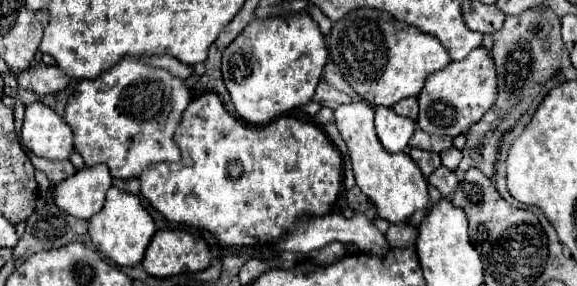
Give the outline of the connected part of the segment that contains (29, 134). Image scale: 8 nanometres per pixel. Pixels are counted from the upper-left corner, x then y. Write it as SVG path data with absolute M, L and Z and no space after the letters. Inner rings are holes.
M35 102L25 108L21 130L23 144L41 158L67 160L73 152L73 130L65 118L49 106Z

